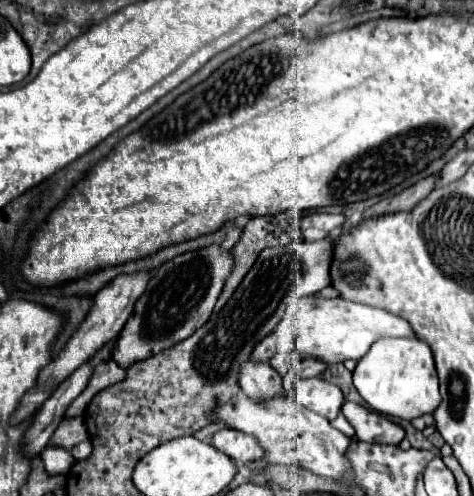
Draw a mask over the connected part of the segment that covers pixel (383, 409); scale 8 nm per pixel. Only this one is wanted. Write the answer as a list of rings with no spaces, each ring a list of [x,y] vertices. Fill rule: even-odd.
[[[381,338],[357,362],[353,370],[353,384],[361,398],[379,414],[413,420],[423,414],[433,414],[441,404],[439,378],[435,360],[419,338]]]

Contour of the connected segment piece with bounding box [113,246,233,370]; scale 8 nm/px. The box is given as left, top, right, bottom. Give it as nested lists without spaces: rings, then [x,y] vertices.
[[[221,246],[187,252],[159,266],[149,280],[145,294],[141,294],[141,298],[137,300],[137,306],[123,326],[117,342],[113,344],[113,360],[125,370],[133,366],[135,360],[145,360],[189,338],[209,320],[223,284],[231,274],[231,266],[233,256]]]

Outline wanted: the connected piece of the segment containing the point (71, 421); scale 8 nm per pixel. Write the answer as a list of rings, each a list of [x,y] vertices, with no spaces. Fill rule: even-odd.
[[[65,418],[59,422],[51,442],[47,442],[47,446],[55,446],[55,448],[65,448],[71,450],[75,444],[87,440],[87,430],[85,430],[85,422],[83,418]]]

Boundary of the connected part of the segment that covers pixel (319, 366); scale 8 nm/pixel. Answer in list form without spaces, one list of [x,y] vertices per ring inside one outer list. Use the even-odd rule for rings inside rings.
[[[303,358],[303,360],[301,360],[301,376],[303,376],[303,378],[321,376],[325,368],[327,368],[327,364],[321,362],[321,360],[317,360],[317,358]]]

